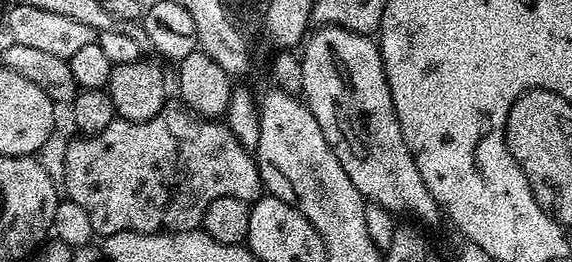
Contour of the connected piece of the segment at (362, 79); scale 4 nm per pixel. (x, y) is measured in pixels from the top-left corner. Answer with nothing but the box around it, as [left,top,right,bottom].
[300,27,442,223]

